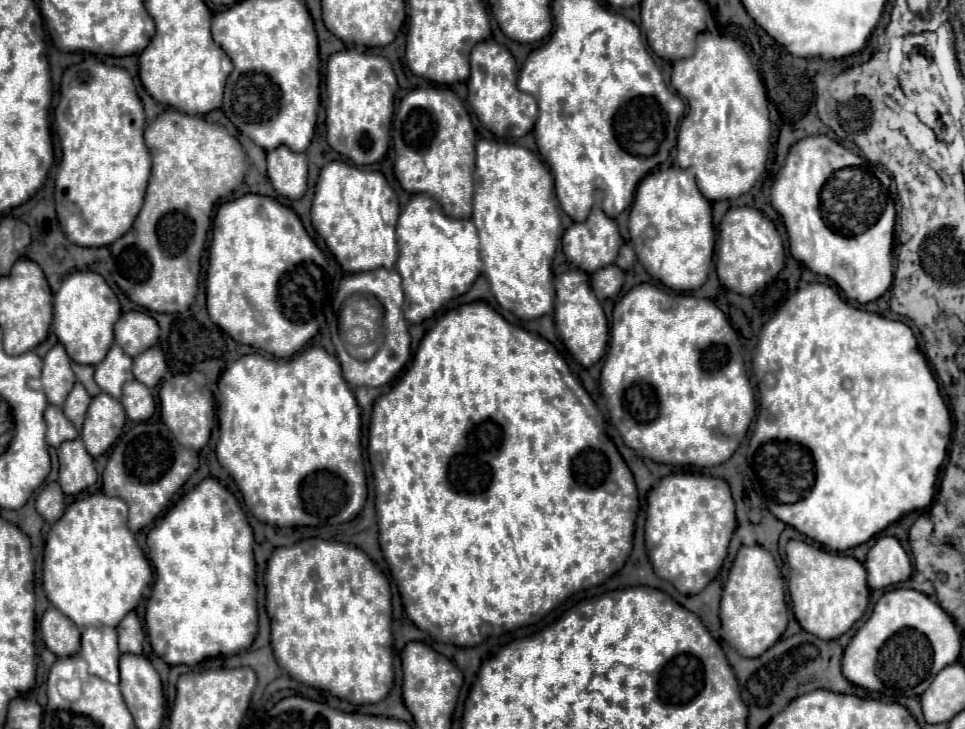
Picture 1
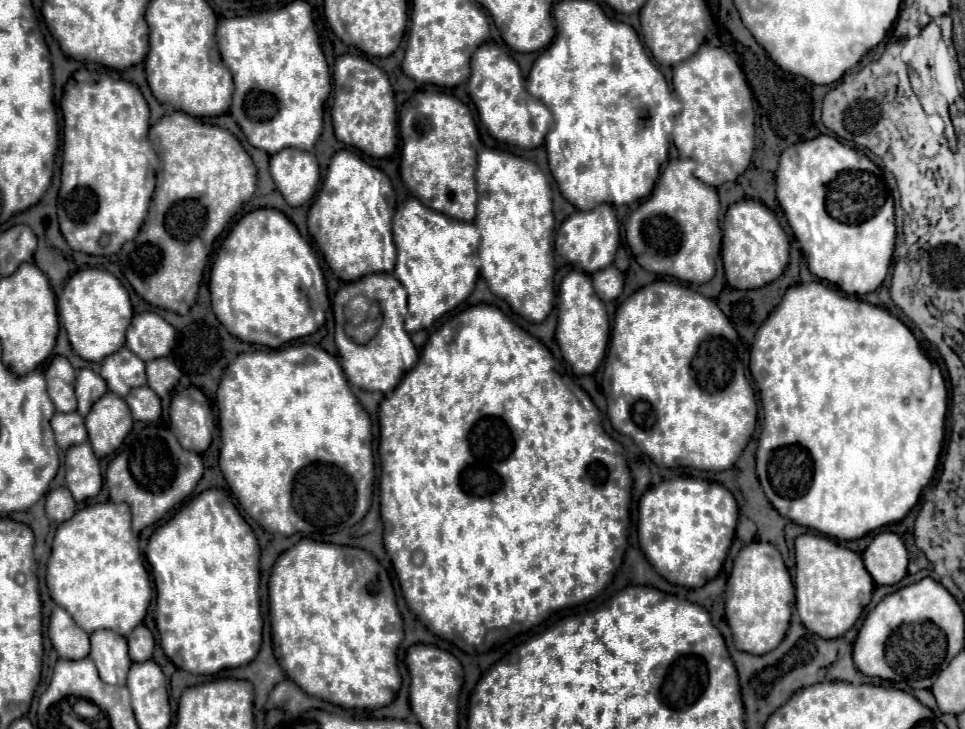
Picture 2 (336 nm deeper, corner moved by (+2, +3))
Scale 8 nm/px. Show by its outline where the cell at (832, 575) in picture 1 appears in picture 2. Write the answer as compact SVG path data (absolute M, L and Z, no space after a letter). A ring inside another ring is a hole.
M802 534L796 538L796 610L798 616L802 620L802 624L822 636L822 638L840 638L844 632L848 632L856 620L860 618L862 610L866 604L870 604L872 600L872 590L874 590L874 582L872 576L868 574L868 570L864 570L864 560L860 558L860 554L838 546L836 542L824 538L824 536L816 536L816 534Z

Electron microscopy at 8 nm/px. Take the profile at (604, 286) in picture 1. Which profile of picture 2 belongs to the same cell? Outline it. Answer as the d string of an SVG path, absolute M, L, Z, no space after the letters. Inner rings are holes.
M608 266L604 270L598 270L592 276L594 290L602 302L616 300L622 294L624 288L624 274L616 266Z

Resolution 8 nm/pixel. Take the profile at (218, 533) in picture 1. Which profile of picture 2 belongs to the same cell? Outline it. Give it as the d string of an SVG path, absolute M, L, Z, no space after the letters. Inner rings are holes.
M210 488L184 504L174 518L162 524L148 542L146 558L156 584L156 628L166 656L190 674L216 674L226 668L240 668L252 662L262 644L260 616L260 548L248 522L240 516L230 496Z

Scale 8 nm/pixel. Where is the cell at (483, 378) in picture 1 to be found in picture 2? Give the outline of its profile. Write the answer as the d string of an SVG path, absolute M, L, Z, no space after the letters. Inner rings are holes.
M476 304L446 322L426 342L418 366L414 366L398 388L380 404L380 516L384 524L384 546L398 574L408 608L426 628L456 644L468 654L482 652L494 644L508 642L516 634L544 622L552 612L574 608L600 594L622 564L630 525L632 476L624 448L602 428L597 407L590 396L566 373L563 365L538 338L530 336L496 306Z

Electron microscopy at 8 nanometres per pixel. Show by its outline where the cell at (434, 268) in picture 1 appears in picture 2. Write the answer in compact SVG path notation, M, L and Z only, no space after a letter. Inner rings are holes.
M406 200L392 220L398 260L394 278L408 292L408 312L404 316L406 332L430 328L440 316L464 302L478 280L476 252L480 244L478 228L470 222L452 220L440 212L428 210L420 200Z

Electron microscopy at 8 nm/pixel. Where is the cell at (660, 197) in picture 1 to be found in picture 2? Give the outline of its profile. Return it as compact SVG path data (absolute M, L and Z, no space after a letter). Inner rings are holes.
M684 158L668 162L660 174L654 194L630 214L626 222L626 242L644 270L684 282L704 284L712 280L716 258L720 256L720 200L714 186L692 176L694 166L696 164L692 160Z

